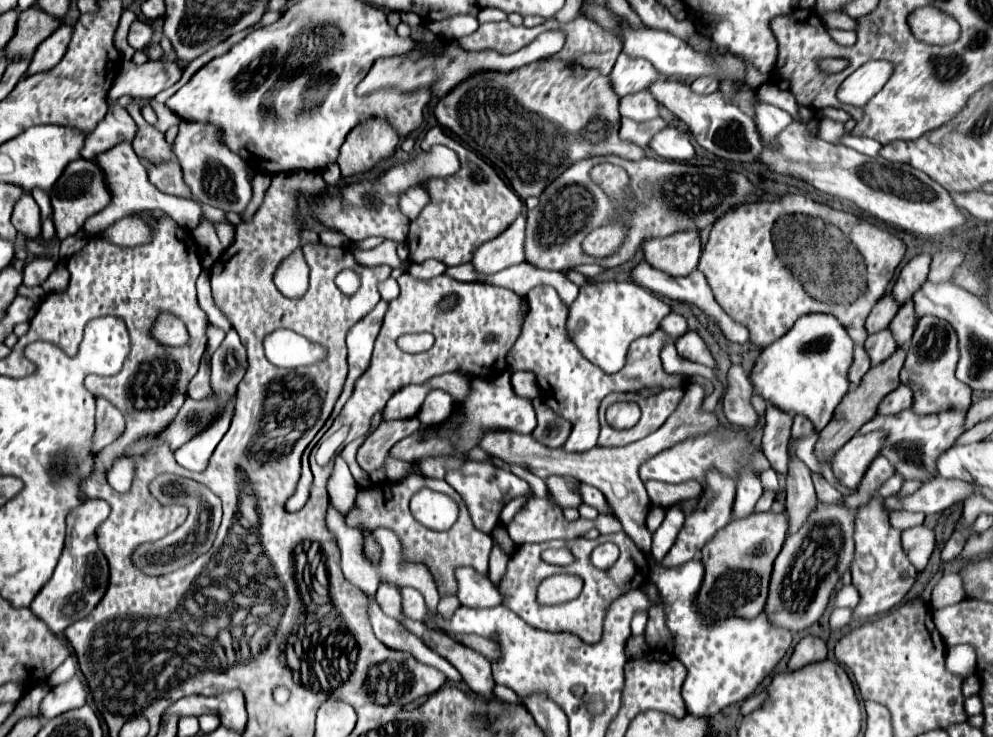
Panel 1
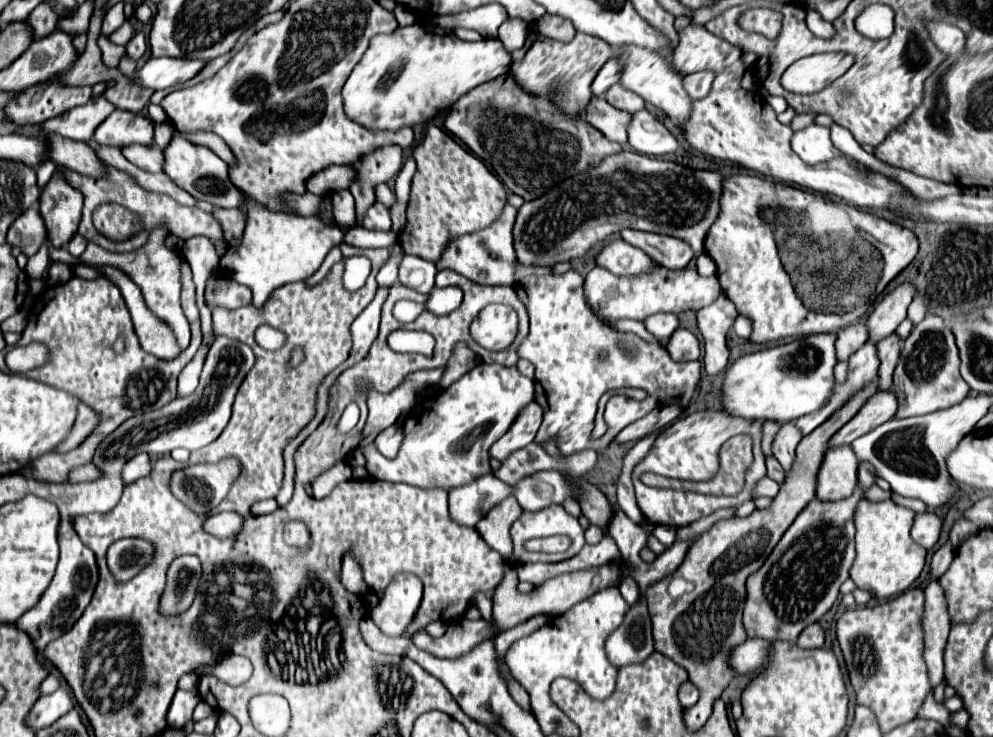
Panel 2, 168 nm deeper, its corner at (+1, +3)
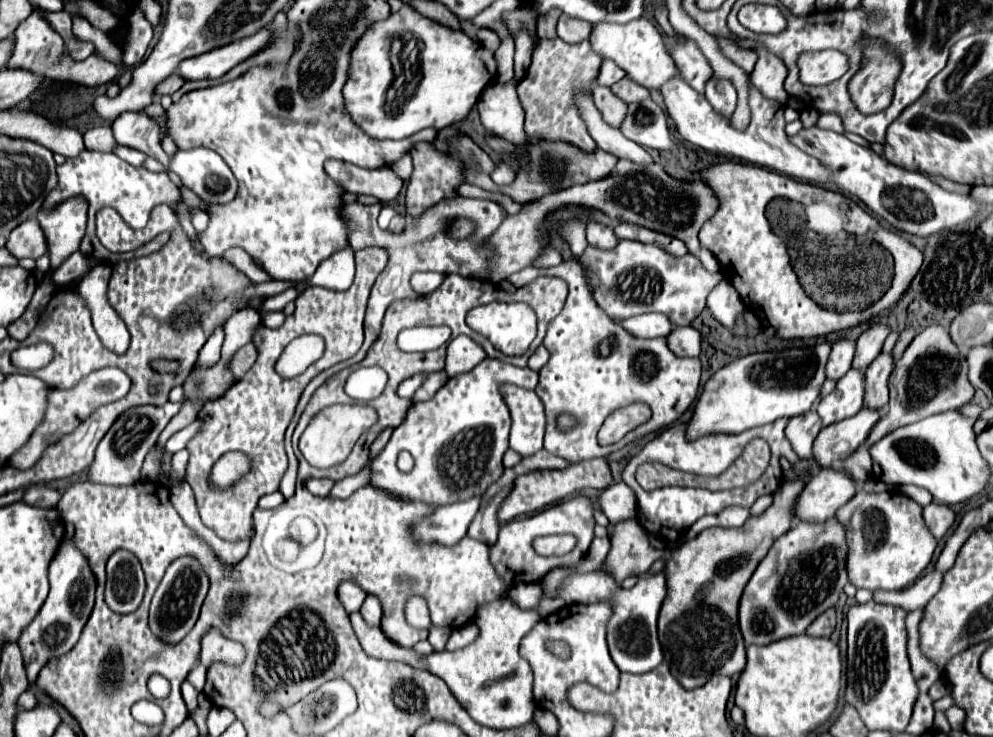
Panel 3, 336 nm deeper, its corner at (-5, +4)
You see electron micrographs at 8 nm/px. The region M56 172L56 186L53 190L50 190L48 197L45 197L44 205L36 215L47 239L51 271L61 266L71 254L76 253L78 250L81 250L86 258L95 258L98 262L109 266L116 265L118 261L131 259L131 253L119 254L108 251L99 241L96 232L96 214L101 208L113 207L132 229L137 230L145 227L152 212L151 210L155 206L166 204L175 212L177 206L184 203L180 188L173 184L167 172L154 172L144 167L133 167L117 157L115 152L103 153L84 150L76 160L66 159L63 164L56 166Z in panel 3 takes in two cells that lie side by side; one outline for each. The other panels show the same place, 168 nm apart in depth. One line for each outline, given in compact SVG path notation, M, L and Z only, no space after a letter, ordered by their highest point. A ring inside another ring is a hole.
M84 150L76 160L66 161L56 166L57 181L48 197L45 197L42 208L52 208L69 197L82 196L88 203L88 221L85 236L80 244L80 250L86 258L95 258L105 265L114 266L118 261L130 260L131 253L119 254L108 251L99 241L96 232L96 214L103 207L113 207L132 229L141 229L148 223L151 210L155 206L166 204L177 211L177 206L184 203L180 188L173 184L167 172L154 172L144 167L129 165L115 155L115 152Z
M82 196L69 197L36 215L47 239L51 271L80 250L88 221L88 203Z

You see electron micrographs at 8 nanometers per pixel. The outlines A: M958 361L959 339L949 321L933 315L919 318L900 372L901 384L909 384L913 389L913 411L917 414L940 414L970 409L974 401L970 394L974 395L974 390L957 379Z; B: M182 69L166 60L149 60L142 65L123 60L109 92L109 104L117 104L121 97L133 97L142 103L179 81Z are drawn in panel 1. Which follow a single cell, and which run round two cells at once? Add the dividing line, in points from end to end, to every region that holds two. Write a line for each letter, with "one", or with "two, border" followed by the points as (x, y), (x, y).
A: one
B: one

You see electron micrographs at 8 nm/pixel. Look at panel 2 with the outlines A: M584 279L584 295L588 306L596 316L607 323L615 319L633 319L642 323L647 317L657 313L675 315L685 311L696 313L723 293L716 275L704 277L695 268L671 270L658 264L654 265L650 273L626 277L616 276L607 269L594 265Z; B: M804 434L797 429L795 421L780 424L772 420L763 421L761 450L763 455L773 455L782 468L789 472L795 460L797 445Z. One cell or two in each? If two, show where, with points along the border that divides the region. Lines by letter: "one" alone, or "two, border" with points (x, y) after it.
A: one
B: two, border (780, 425), (771, 442), (772, 454)

